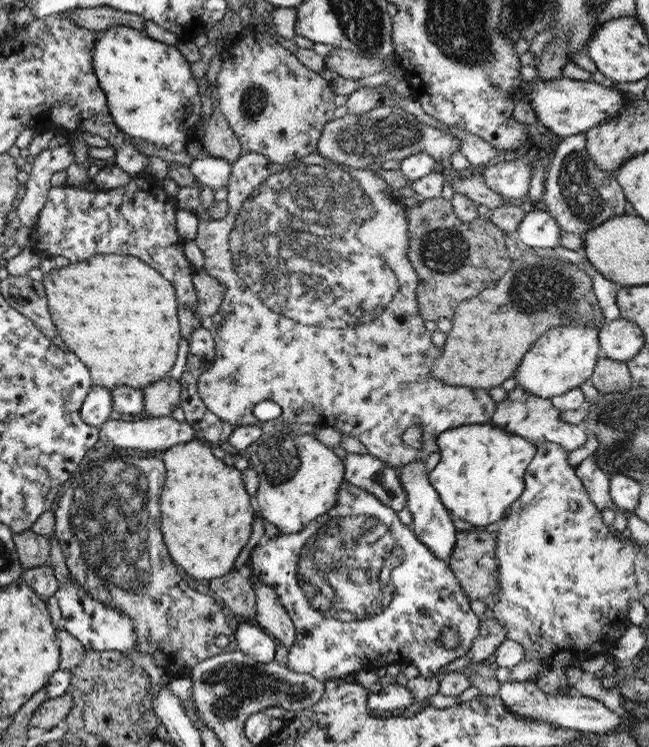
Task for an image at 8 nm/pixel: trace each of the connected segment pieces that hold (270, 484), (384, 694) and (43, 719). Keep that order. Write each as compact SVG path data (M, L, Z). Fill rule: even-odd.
M287 424L275 426L273 432L265 432L240 453L258 476L256 500L260 515L268 523L277 527L279 534L295 534L311 520L323 515L336 504L337 487L343 481L342 460L331 449L313 438L312 434L298 434L291 431Z
M391 681L375 693L369 692L366 698L366 706L371 713L387 714L395 708L407 708L409 704L413 704L411 691L396 681Z
M66 692L57 698L45 699L31 714L28 726L51 730L54 726L63 723L71 707L72 698Z

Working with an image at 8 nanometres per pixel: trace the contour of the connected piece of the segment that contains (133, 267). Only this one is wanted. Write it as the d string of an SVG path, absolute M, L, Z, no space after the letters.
M95 255L90 259L55 267L43 274L46 306L57 336L69 352L85 365L93 385L106 389L125 385L142 389L169 373L179 350L179 324L173 288L142 260L129 255Z

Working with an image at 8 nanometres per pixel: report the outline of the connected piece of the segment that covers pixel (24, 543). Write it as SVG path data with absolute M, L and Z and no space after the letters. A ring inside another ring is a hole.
M30 528L12 534L12 542L22 569L37 568L48 563L48 540L43 536L33 534Z

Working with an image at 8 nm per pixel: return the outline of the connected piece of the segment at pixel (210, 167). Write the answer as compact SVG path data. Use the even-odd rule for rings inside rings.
M209 156L207 158L193 159L188 166L188 170L198 184L205 184L205 186L215 189L215 187L227 186L230 166L231 164L223 160Z

